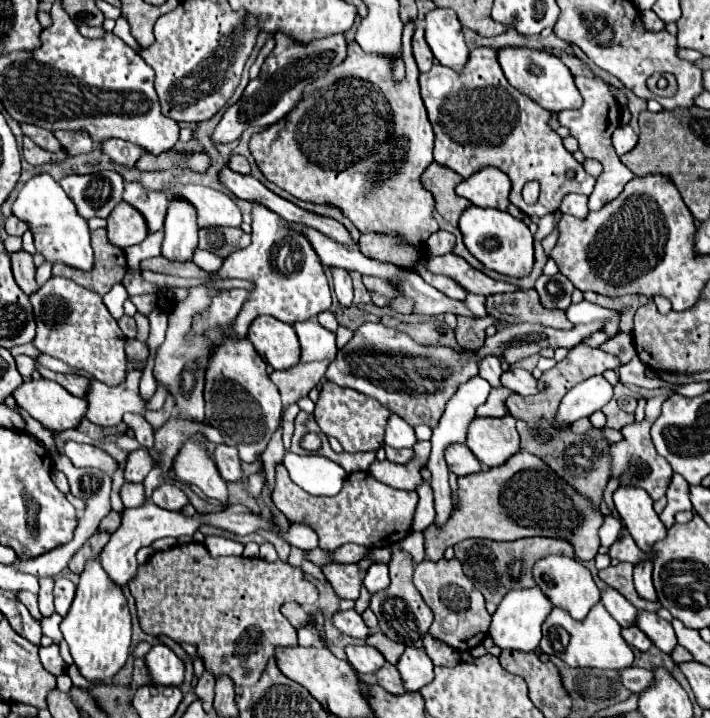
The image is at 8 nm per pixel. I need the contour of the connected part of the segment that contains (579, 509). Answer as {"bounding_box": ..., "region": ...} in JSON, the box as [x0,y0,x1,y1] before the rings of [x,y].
{"bounding_box":[424,450,604,560],"region":[[[524,450],[510,456],[498,468],[458,478],[458,502],[460,508],[452,512],[450,522],[442,528],[430,526],[424,530],[428,560],[440,560],[448,546],[468,538],[510,542],[530,536],[550,536],[550,530],[566,530],[564,538],[572,544],[578,560],[594,560],[598,554],[598,528],[604,524],[602,512],[592,508],[588,498],[580,496],[580,492],[576,492],[566,480],[560,480],[544,460]]]}

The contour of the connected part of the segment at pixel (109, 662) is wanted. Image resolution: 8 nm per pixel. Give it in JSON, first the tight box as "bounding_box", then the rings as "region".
{"bounding_box":[60,560,130,682],"region":[[[90,560],[80,574],[76,598],[70,612],[60,624],[62,636],[70,646],[70,654],[80,674],[90,682],[110,682],[126,664],[130,652],[130,612],[122,590],[112,584],[108,574],[100,568],[100,560]]]}

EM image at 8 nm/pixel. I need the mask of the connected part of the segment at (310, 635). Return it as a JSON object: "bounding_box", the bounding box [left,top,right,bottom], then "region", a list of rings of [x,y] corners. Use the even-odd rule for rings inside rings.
{"bounding_box":[298,628,320,646],"region":[[[300,628],[298,630],[298,644],[300,646],[314,646],[314,644],[320,644],[320,636],[316,632],[312,632],[310,628]]]}

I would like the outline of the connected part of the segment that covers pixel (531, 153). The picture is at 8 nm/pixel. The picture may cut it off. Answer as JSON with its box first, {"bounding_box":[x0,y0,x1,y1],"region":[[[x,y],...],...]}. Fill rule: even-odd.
{"bounding_box":[420,48,594,218],"region":[[[494,48],[472,50],[468,64],[466,64],[468,68],[464,68],[462,74],[456,74],[450,68],[442,68],[440,64],[434,64],[430,72],[420,74],[422,100],[426,104],[428,118],[430,118],[430,124],[434,128],[434,134],[436,134],[434,160],[438,164],[458,172],[462,178],[468,178],[470,174],[474,174],[476,170],[486,168],[486,166],[494,166],[494,168],[502,170],[512,182],[510,202],[516,208],[520,208],[526,216],[538,216],[540,218],[540,216],[556,212],[560,208],[560,200],[570,192],[578,192],[578,194],[588,196],[594,188],[594,178],[590,174],[586,174],[582,164],[576,162],[574,156],[562,146],[562,138],[548,126],[552,112],[540,108],[536,102],[532,102],[528,96],[524,96],[522,92],[518,92],[516,88],[512,88],[508,84],[508,80],[504,78],[504,72],[500,70],[496,52],[498,50],[494,50]],[[568,170],[574,170],[574,178],[566,176]],[[530,180],[540,182],[540,198],[534,206],[528,206],[522,200],[522,188]]]}

